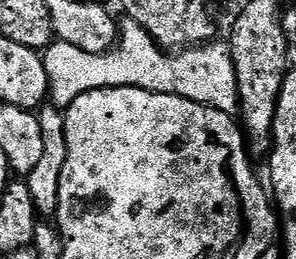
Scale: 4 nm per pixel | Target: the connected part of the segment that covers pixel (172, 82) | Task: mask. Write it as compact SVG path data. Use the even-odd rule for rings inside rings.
M127 17L118 23L118 42L110 51L103 51L101 55L91 55L69 43L53 42L52 46L43 52L44 68L48 74L48 94L51 106L67 109L74 100L82 97L82 93L90 93L94 89L107 87L137 87L163 95L173 95L201 103L207 107L218 109L230 116L237 114L240 105L240 90L236 88L236 74L232 60L232 48L227 42L213 41L203 49L184 49L179 53L169 53L153 41L146 29L138 25L138 21Z

